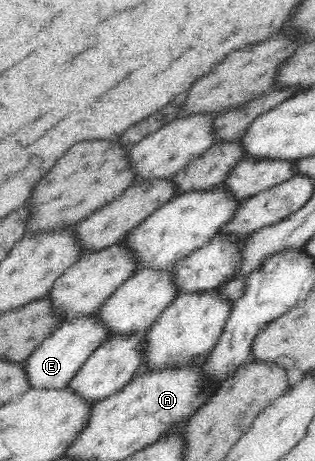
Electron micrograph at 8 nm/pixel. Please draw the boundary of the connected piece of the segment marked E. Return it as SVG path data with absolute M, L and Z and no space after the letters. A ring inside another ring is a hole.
M94 314L61 321L23 362L24 378L31 390L66 389L82 363L105 342L106 331L98 325Z

